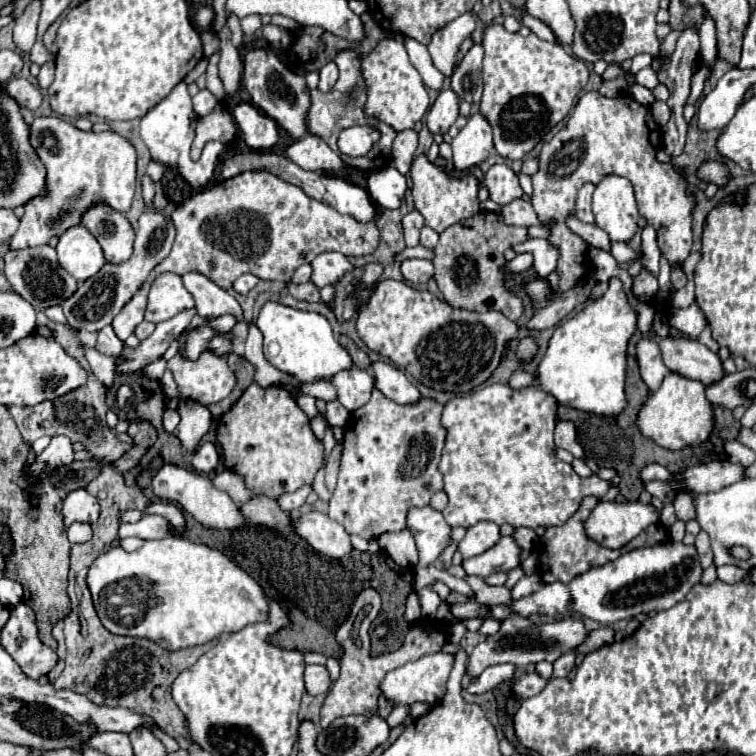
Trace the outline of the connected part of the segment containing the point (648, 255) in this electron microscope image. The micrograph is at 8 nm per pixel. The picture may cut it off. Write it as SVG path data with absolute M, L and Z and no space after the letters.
M647 225L645 229L643 229L643 249L641 249L641 253L643 253L643 259L641 259L641 263L643 263L643 267L647 267L647 269L651 269L651 271L659 271L659 247L657 247L657 233L655 233L655 229L653 229L653 225Z

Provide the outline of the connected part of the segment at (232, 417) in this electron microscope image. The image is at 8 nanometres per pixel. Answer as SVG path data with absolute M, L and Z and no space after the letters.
M253 383L231 411L219 419L217 441L223 449L225 467L243 475L251 491L271 499L313 483L315 473L323 465L323 443L315 439L307 415L293 401L291 393L275 385L263 389Z

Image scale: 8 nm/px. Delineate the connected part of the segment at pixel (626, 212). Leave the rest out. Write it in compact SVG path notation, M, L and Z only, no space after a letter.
M607 175L593 193L595 225L603 229L611 241L629 241L637 233L639 212L633 187L625 177Z

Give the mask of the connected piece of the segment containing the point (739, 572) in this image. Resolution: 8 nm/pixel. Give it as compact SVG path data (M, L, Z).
M723 565L723 567L717 567L717 575L725 583L739 583L749 577L749 571L741 569L737 565Z

